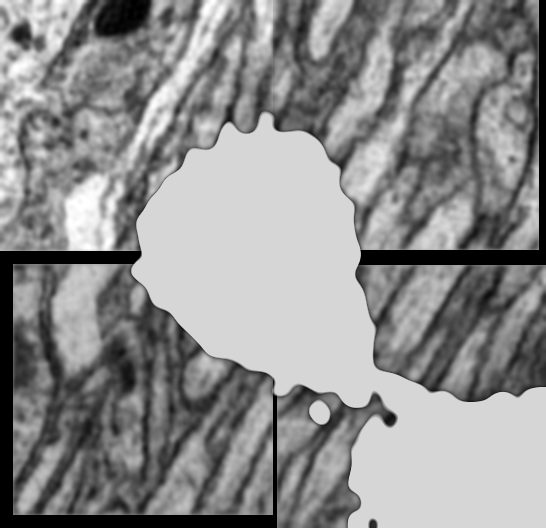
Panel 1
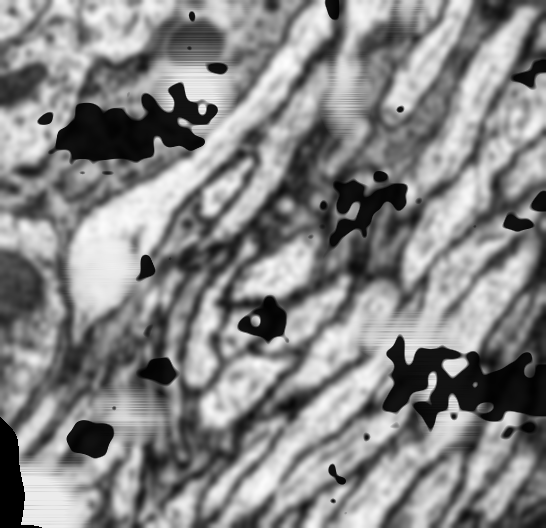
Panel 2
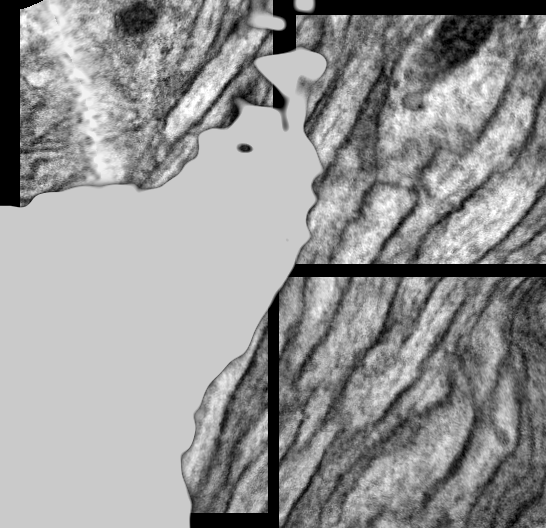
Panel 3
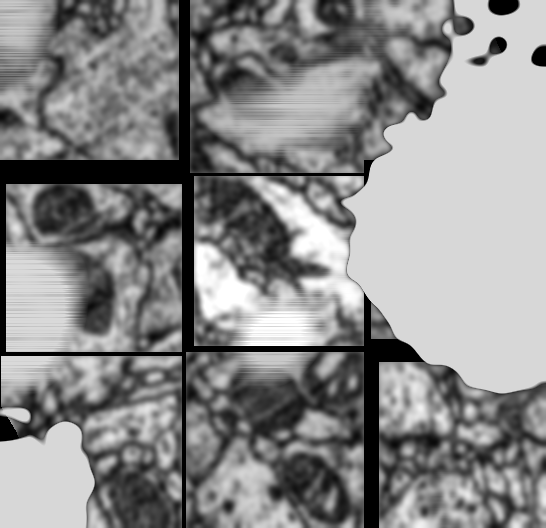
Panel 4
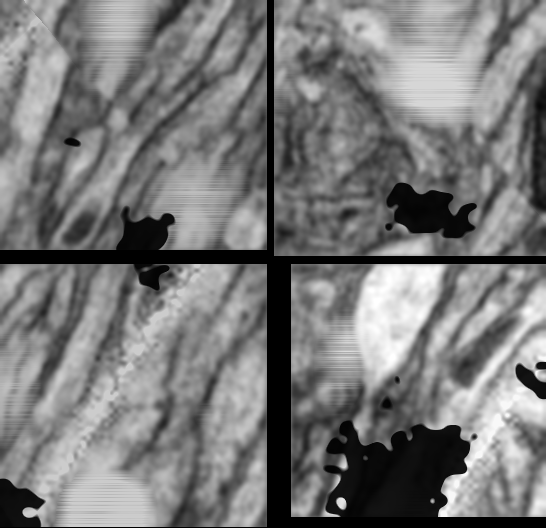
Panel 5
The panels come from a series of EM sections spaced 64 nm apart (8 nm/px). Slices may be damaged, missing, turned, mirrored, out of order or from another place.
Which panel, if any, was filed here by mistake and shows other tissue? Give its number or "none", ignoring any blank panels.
4

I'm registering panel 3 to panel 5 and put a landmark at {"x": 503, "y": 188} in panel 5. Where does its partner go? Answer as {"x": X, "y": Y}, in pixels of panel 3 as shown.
{"x": 185, "y": 135}

